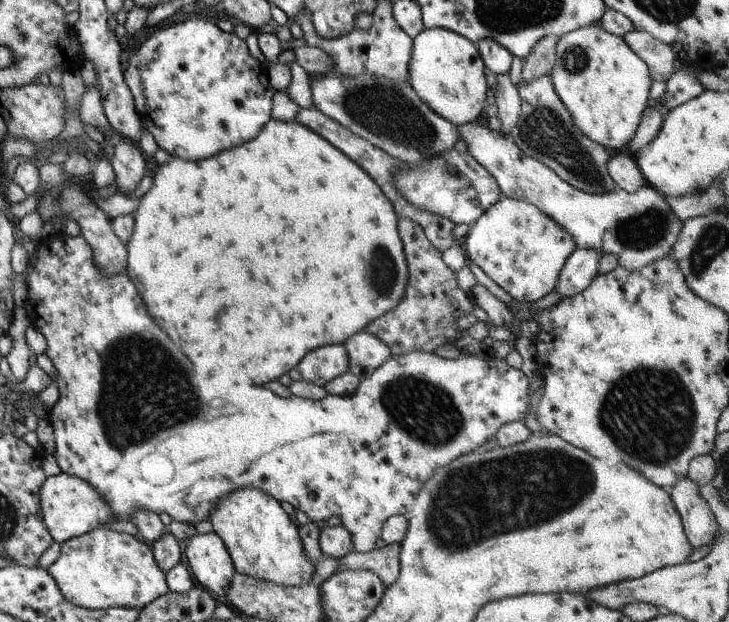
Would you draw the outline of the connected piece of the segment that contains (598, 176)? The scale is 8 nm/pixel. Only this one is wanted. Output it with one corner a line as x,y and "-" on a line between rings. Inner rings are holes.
549,74
516,85
520,98
520,111
507,136
525,156
548,166
561,180
577,190
601,194
617,188
606,169
611,156
604,146
591,142
571,122
563,103
555,94

